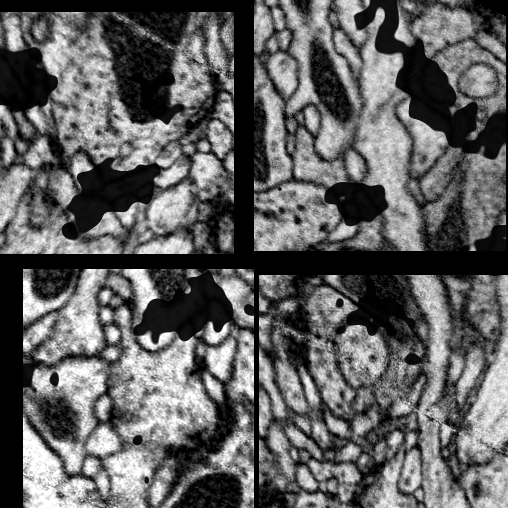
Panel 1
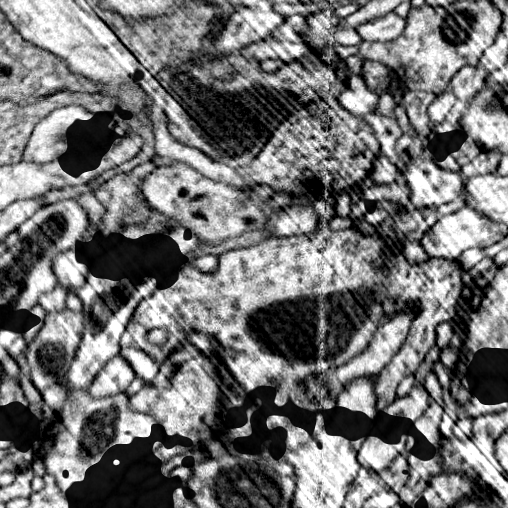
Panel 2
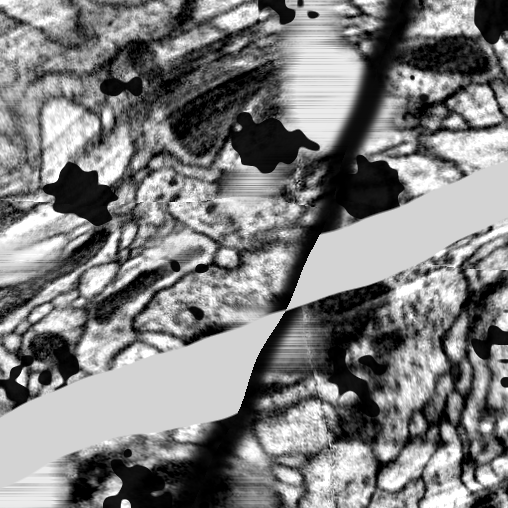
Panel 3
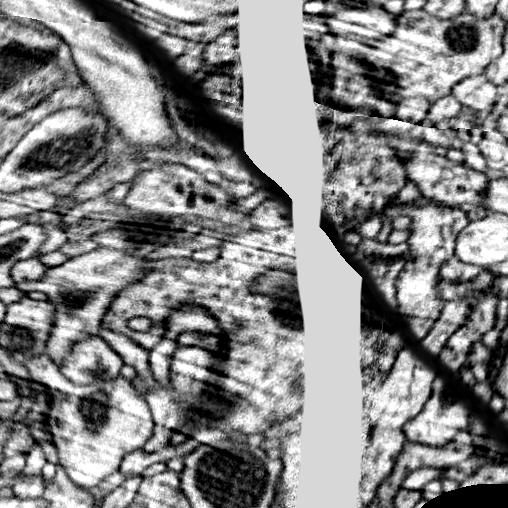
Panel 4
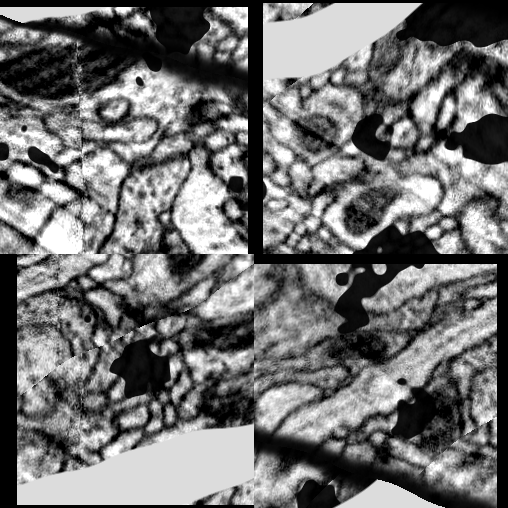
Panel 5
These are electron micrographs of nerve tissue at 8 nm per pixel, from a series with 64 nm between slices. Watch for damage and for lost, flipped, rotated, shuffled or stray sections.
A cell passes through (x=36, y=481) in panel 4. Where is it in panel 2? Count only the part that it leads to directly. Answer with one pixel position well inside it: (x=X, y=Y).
(x=17, y=506)

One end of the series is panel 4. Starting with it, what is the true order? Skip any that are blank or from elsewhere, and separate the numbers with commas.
4, 2, 3, 1, 5

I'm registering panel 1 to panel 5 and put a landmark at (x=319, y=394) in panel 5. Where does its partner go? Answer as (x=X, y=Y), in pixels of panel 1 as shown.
(x=419, y=172)

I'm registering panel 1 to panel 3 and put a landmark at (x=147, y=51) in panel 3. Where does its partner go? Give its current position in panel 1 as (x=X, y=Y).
(x=461, y=279)

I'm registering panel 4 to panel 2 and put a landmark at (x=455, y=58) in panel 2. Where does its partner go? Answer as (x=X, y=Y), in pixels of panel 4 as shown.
(x=464, y=65)

